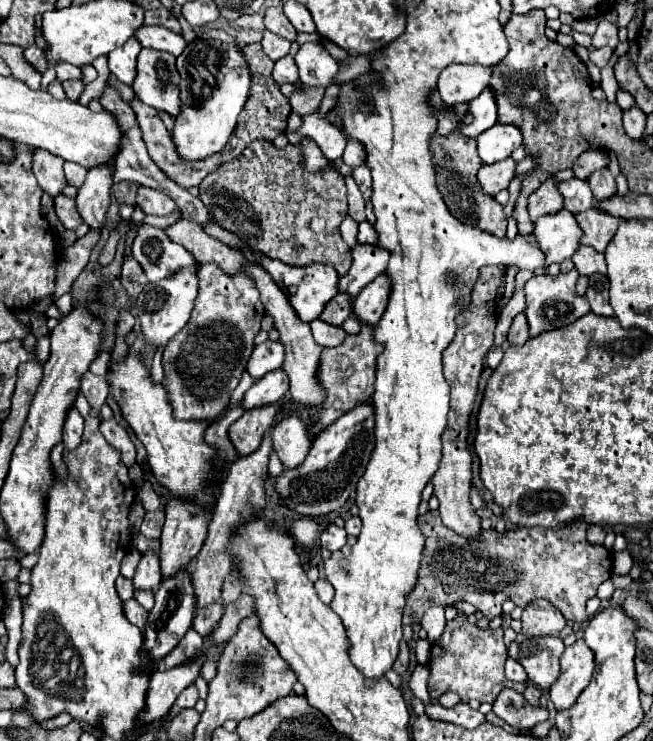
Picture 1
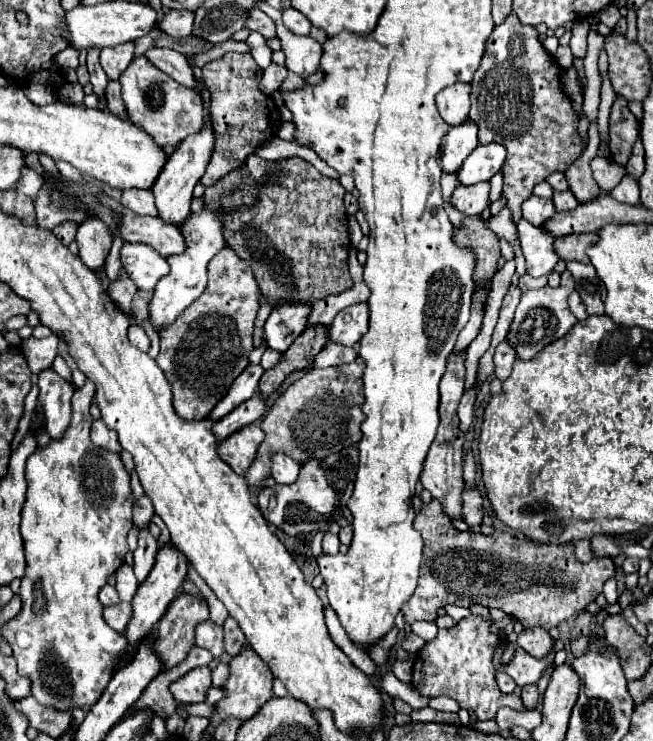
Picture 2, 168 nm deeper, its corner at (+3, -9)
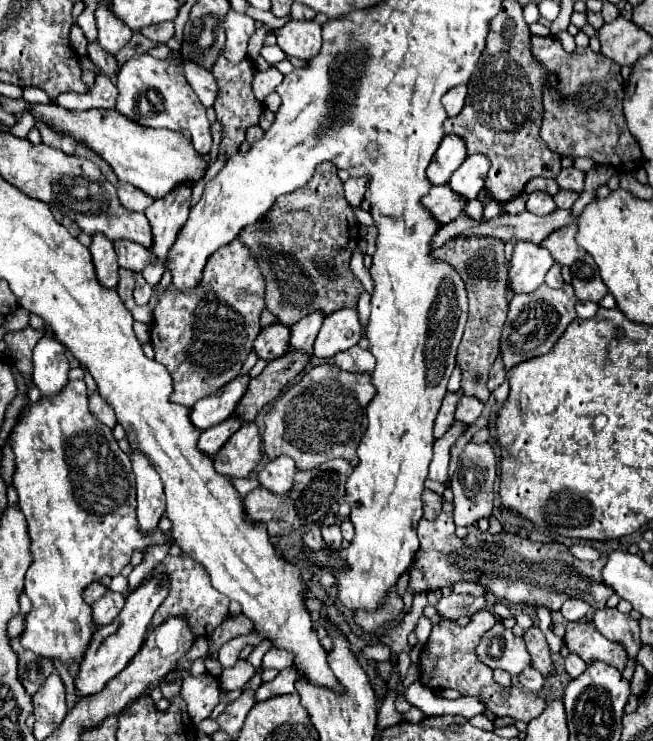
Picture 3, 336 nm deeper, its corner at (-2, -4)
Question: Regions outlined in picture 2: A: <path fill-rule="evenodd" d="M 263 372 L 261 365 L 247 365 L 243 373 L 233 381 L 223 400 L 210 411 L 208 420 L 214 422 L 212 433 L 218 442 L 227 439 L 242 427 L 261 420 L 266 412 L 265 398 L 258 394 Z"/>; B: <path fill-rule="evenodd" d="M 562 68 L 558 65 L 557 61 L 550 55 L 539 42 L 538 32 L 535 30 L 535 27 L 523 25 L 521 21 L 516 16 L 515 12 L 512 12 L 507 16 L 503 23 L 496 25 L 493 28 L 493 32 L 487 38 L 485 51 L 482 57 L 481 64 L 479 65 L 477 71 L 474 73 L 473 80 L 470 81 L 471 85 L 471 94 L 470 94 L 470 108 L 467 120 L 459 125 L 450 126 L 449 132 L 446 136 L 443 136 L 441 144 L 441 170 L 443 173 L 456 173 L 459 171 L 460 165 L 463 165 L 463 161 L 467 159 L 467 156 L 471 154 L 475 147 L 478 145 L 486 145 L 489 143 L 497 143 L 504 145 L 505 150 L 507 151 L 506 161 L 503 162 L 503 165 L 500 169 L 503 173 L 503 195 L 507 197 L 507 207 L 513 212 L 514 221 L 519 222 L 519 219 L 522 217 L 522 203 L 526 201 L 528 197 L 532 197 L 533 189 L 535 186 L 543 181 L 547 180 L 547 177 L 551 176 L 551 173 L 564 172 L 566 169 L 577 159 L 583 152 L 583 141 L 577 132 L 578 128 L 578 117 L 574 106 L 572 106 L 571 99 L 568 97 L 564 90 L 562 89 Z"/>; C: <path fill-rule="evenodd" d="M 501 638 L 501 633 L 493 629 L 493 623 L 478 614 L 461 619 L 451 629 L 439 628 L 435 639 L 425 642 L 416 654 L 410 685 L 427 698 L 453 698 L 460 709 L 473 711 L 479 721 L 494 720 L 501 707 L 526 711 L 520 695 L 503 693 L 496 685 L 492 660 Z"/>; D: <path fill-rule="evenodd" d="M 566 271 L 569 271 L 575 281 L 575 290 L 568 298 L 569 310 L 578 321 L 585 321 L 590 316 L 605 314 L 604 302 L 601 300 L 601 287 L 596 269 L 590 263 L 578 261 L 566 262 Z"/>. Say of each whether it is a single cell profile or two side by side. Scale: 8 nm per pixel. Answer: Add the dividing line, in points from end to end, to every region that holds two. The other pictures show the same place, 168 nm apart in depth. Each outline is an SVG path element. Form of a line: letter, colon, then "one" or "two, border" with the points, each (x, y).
A: two, border (257, 394), (247, 398), (214, 422)
B: two, border (467, 120), (471, 120), (477, 126), (479, 144)
C: one
D: two, border (575, 289), (585, 310), (590, 315)

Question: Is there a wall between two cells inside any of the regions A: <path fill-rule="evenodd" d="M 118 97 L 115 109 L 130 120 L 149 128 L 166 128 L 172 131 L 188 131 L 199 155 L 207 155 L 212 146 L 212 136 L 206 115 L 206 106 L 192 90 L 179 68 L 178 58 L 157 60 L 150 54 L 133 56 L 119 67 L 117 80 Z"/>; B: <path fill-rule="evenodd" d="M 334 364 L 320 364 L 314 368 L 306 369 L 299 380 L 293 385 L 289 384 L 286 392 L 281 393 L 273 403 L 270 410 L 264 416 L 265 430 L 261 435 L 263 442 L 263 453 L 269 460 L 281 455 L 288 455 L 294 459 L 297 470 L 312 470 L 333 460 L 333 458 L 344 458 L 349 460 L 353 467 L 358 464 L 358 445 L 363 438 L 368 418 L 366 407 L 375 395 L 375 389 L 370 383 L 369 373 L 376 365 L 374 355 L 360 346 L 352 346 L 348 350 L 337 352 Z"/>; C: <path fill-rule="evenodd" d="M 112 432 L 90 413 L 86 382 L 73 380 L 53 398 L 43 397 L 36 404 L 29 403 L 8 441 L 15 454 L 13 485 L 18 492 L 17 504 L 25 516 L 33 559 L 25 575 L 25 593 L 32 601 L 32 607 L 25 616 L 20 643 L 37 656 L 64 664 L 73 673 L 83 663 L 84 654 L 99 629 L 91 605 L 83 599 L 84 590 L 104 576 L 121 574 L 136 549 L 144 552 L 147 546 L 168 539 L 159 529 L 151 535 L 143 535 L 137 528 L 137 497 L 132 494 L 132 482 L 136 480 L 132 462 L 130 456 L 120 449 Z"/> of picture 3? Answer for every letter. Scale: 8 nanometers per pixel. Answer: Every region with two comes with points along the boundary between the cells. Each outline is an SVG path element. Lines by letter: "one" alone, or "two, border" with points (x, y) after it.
A: one
B: two, border (333, 364), (348, 371), (368, 373)
C: one

